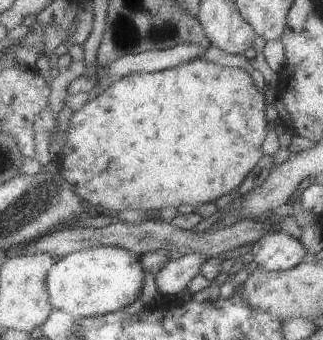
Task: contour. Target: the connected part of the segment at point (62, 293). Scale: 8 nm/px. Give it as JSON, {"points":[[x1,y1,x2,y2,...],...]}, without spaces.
{"points":[[116,246,89,247,59,257,45,277,49,305,75,317,96,317,123,310,139,298,145,271,139,257]]}

